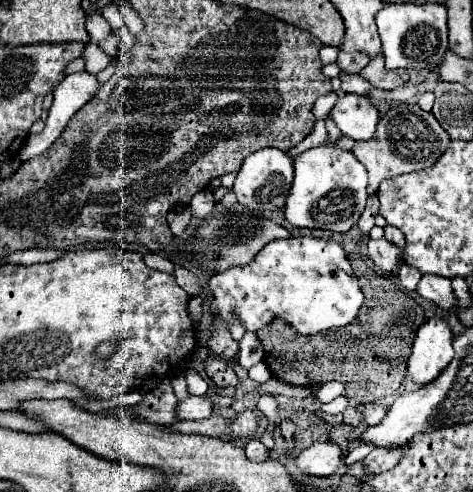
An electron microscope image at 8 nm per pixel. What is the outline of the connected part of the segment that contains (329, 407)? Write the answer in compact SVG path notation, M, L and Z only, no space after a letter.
M340 395L340 397L336 397L334 401L322 405L322 411L330 413L330 415L338 415L338 413L342 413L346 407L348 407L348 399L346 399L344 395Z

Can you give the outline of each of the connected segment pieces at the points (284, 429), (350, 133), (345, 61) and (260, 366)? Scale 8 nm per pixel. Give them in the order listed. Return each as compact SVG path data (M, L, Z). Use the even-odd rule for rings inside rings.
M282 419L282 423L280 423L280 433L282 433L282 437L286 439L286 441L294 441L294 437L296 437L296 423L292 421L292 419Z
M344 95L338 99L330 117L342 131L342 135L356 141L370 141L376 135L380 123L380 111L366 99L358 95Z
M340 49L336 63L338 63L338 65L342 67L342 71L346 71L346 73L358 73L360 69L364 69L364 67L370 63L370 57L368 57L368 55L362 55L360 51L348 53L348 51L342 51L342 49Z
M264 361L257 363L248 370L249 377L258 384L265 383L271 378L271 372Z

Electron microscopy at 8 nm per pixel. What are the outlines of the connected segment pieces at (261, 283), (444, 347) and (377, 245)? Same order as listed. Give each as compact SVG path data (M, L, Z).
M316 237L276 239L268 243L252 263L230 267L214 275L210 289L214 293L212 311L228 325L232 325L232 311L238 313L248 331L262 329L272 317L282 317L292 323L298 333L314 335L348 325L364 301L344 249L330 239Z
M442 317L428 319L416 333L412 355L408 359L408 377L418 383L432 383L454 359L452 331Z
M384 237L378 239L378 241L370 239L366 247L368 247L368 259L370 259L378 269L382 269L382 271L386 271L386 273L390 273L390 271L394 269L400 253L398 253L398 249L396 249L390 241L386 241Z

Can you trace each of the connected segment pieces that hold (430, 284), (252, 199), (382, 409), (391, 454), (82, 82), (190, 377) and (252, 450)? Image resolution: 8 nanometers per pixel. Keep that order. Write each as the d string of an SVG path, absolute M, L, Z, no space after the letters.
M422 275L420 283L416 287L416 293L420 293L424 299L434 301L444 311L452 309L456 303L456 295L452 291L452 281L436 277L436 275Z
M266 147L266 149L260 149L252 155L248 155L236 175L236 181L234 181L234 195L238 199L238 203L254 213L254 215L266 215L266 213L274 213L274 211L282 211L284 209L284 203L286 203L286 195L290 191L290 185L292 185L292 179L294 179L294 165L292 165L292 159L280 151L280 149L274 149L274 147Z
M368 403L368 405L358 405L358 411L364 415L364 421L366 421L368 425L378 425L378 423L384 419L388 407L386 407L386 405Z
M394 447L394 451L382 451L382 449L374 449L364 463L370 467L372 473L380 473L386 471L386 467L396 467L402 459L402 455L406 453L406 447Z
M86 71L66 75L66 79L54 89L54 103L46 119L46 129L40 135L30 135L26 139L20 151L20 159L26 161L46 151L60 137L62 129L70 121L70 115L84 107L96 95L98 87L98 79Z
M196 369L186 371L186 383L188 383L190 395L206 395L206 391L208 391L206 379Z
M250 439L246 443L246 457L252 461L266 461L270 457L270 451L260 443L260 439Z

